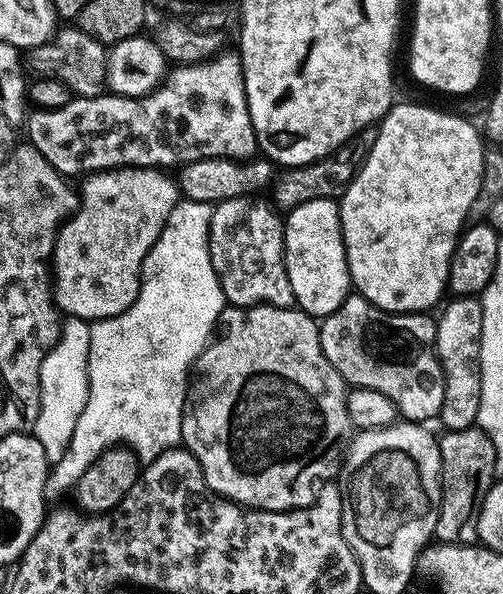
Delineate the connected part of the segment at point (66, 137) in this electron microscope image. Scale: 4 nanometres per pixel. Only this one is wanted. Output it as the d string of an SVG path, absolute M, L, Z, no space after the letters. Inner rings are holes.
M222 51L209 60L202 60L200 64L182 64L172 69L174 72L164 80L160 86L154 87L143 96L119 96L109 94L104 97L105 104L97 104L101 102L70 102L64 104L59 110L33 110L27 116L27 129L29 128L28 143L33 145L35 150L39 150L39 154L43 154L43 158L47 158L47 162L51 162L51 166L55 166L55 170L66 178L72 176L80 177L82 174L92 174L94 172L104 172L107 168L156 168L160 166L162 169L172 169L174 166L190 164L196 160L206 160L207 158L215 158L216 156L224 156L227 160L236 160L244 162L252 160L258 155L257 135L253 129L251 122L251 114L247 106L247 94L245 93L245 79L243 78L243 70L241 69L241 58L236 51Z

